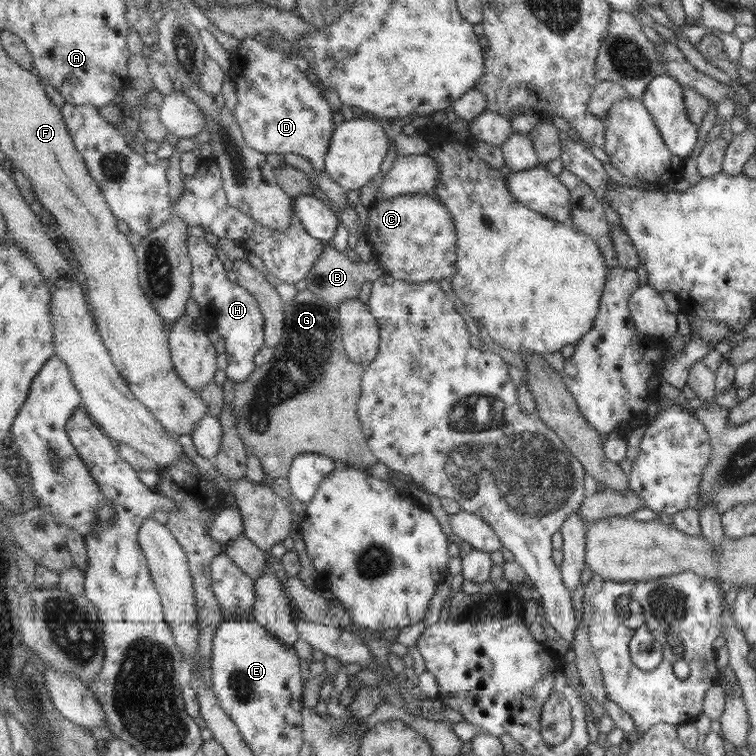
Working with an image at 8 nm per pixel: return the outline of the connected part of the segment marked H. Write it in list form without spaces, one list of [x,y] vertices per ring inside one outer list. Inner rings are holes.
[[[188,239],[188,248],[192,260],[192,298],[205,314],[211,314],[216,321],[217,331],[225,340],[225,353],[228,366],[225,369],[227,378],[236,383],[246,381],[255,369],[256,354],[266,345],[264,312],[256,295],[251,294],[236,281],[227,278],[223,262],[217,258],[215,248],[207,248],[207,240]]]

